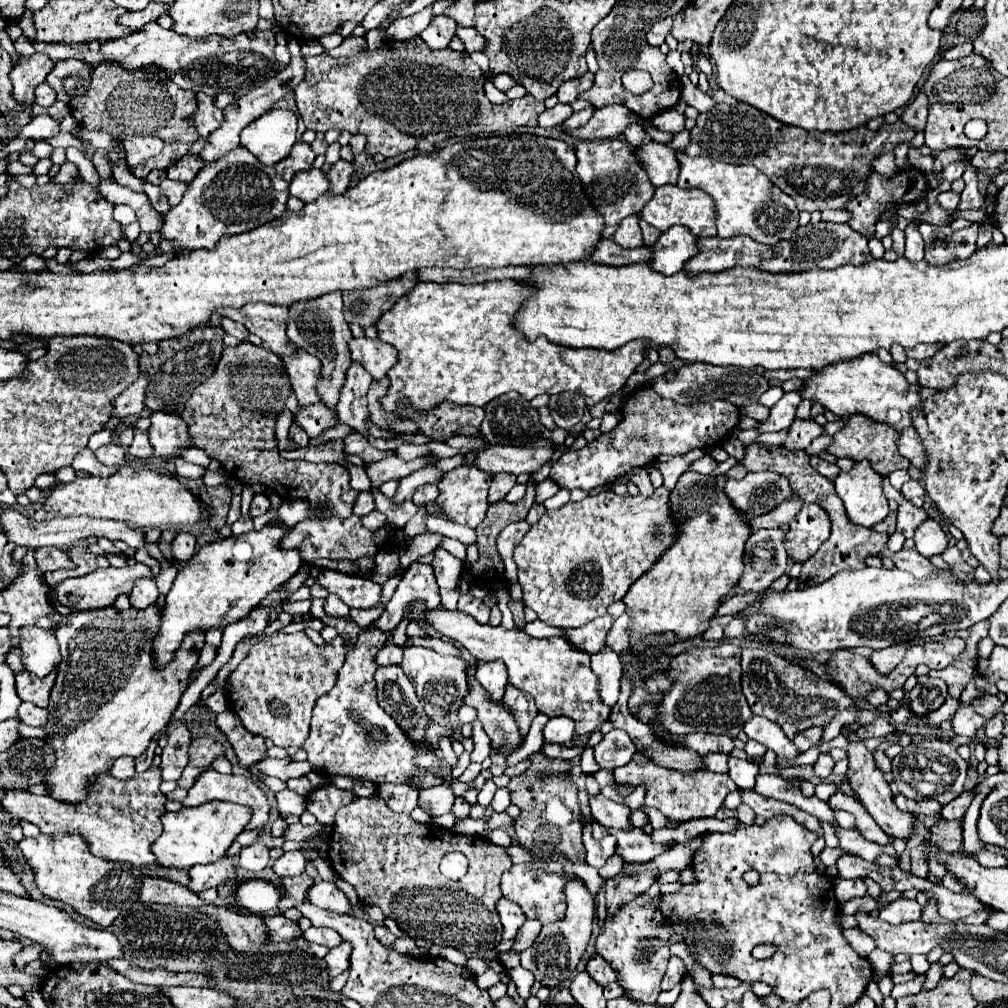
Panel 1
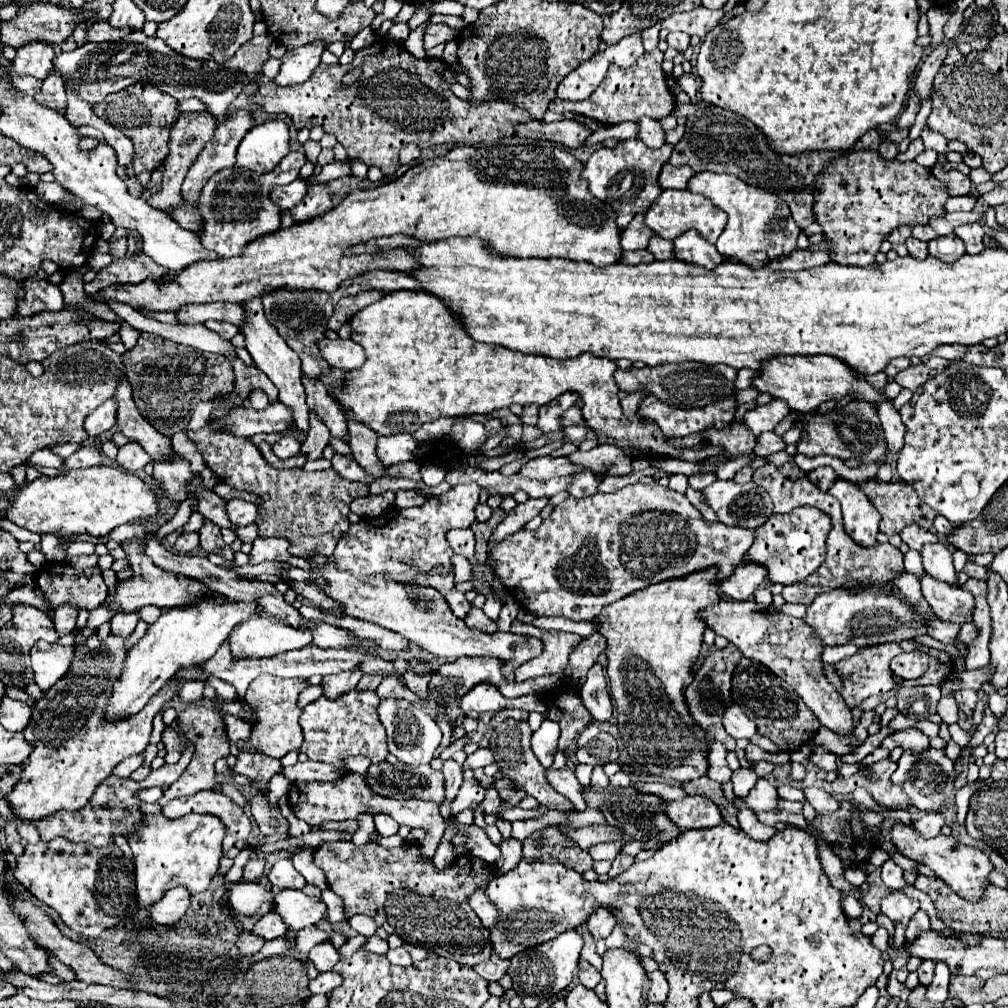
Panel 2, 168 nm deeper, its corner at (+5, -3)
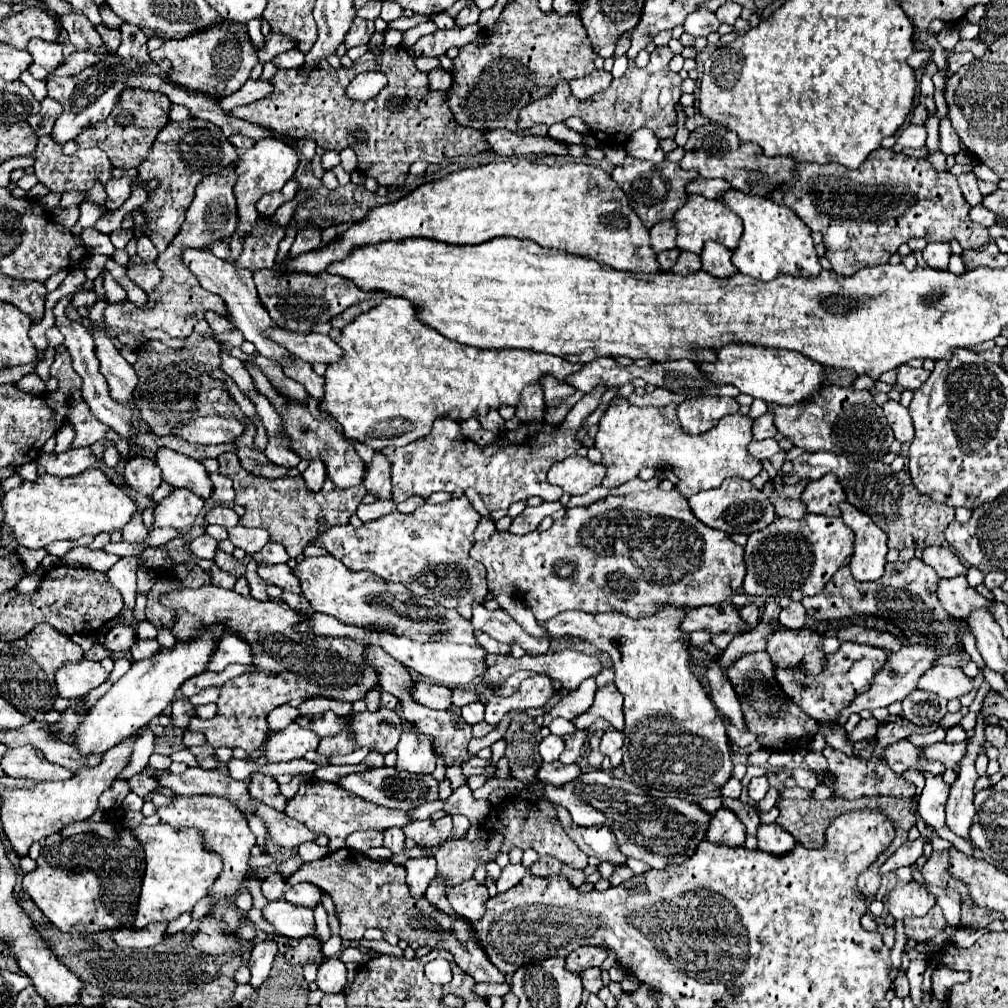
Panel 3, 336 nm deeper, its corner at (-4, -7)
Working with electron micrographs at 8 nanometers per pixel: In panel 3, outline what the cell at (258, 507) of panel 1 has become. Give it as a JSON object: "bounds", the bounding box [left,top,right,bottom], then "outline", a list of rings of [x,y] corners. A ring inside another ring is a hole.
{"bounds":[206,506,240,528],"outline":[[[214,506],[208,514],[206,514],[206,522],[208,524],[220,524],[224,528],[232,528],[240,522],[240,516],[226,506]]]}

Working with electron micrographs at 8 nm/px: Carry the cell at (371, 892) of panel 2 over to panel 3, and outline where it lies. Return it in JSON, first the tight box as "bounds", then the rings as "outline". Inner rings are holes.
{"bounds":[286,848,504,982],"outline":[[[340,848],[316,862],[302,864],[298,872],[286,878],[286,882],[310,882],[330,894],[336,904],[336,912],[340,914],[340,936],[344,940],[360,940],[366,928],[380,928],[396,934],[400,940],[406,940],[414,950],[428,946],[452,952],[456,964],[476,982],[504,982],[504,974],[488,962],[488,956],[480,950],[480,942],[474,940],[476,934],[472,934],[472,926],[466,918],[438,910],[426,900],[426,896],[414,898],[410,894],[404,866],[392,864],[390,860],[370,860],[358,850]]]}

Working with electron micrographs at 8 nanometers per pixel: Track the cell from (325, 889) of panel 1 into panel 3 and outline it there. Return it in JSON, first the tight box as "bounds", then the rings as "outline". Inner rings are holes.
{"bounds":[264,898,314,938],"outline":[[[284,898],[280,902],[268,902],[264,918],[274,926],[276,934],[288,938],[304,938],[314,932],[314,912],[306,906],[290,906]]]}

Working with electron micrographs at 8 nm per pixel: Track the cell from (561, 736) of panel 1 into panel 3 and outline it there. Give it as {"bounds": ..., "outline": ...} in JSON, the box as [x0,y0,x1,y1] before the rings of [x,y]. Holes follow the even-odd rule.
{"bounds":[540,736,564,762],"outline":[[[546,736],[542,742],[540,742],[540,756],[544,762],[556,762],[558,756],[562,754],[564,750],[564,738],[562,736]]]}

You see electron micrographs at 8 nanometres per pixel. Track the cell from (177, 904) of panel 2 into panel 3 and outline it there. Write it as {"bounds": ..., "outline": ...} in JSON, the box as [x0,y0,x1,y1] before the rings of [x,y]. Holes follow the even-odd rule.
{"bounds":[114,922,168,948],"outline":[[[158,922],[158,924],[148,924],[146,928],[134,930],[134,928],[124,928],[124,930],[116,930],[114,932],[114,942],[122,948],[148,948],[148,946],[156,946],[158,942],[162,942],[164,934],[166,934],[168,922]]]}

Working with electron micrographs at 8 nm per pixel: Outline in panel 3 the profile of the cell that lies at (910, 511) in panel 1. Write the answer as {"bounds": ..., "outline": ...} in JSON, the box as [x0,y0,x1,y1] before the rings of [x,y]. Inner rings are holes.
{"bounds":[922,546,966,578],"outline":[[[928,546],[922,552],[922,560],[930,564],[942,578],[952,578],[966,572],[964,564],[960,564],[960,558],[950,550],[950,546]]]}

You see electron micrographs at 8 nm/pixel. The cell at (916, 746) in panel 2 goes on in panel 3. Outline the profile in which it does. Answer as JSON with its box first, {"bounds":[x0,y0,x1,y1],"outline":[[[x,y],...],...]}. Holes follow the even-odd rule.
{"bounds":[922,742,966,772],"outline":[[[936,742],[936,744],[930,744],[930,746],[922,748],[922,752],[924,752],[926,760],[938,760],[946,768],[952,768],[952,770],[958,772],[958,762],[966,754],[966,742],[960,742],[960,744]]]}

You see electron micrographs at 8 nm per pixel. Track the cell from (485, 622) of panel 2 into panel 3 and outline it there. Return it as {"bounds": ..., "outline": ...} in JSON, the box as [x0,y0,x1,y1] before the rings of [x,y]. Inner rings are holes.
{"bounds":[478,634,510,654],"outline":[[[480,634],[478,644],[490,654],[510,654],[510,646],[504,646],[502,642],[496,642],[496,640],[488,638],[488,634]]]}

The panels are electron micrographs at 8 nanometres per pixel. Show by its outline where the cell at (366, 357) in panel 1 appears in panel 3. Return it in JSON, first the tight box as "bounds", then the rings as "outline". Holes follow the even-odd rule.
{"bounds":[266,328,344,364],"outline":[[[272,328],[266,336],[278,344],[282,344],[292,356],[308,362],[308,364],[332,364],[344,356],[344,350],[324,334],[292,334],[282,328]]]}

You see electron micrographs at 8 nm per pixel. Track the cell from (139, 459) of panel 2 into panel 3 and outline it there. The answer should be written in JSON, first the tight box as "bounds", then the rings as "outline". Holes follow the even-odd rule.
{"bounds":[124,458,162,496],"outline":[[[130,458],[124,466],[124,480],[128,486],[132,486],[138,494],[152,496],[154,488],[162,482],[160,468],[150,458]]]}

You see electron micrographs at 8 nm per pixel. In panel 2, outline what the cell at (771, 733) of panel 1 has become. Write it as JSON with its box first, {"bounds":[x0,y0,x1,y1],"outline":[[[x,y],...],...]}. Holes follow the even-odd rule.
{"bounds":[723,704,759,738],"outline":[[[729,704],[723,712],[723,728],[729,736],[737,738],[753,738],[759,732],[755,730],[755,722],[751,722],[737,704]]]}

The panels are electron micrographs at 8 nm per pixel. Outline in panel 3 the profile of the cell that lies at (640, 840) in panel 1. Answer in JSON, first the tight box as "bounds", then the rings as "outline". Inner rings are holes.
{"bounds":[610,866,634,886],"outline":[[[618,866],[618,868],[614,870],[612,878],[610,878],[610,884],[612,884],[612,886],[618,886],[618,884],[630,880],[632,876],[634,876],[634,872],[632,872],[628,866]]]}

